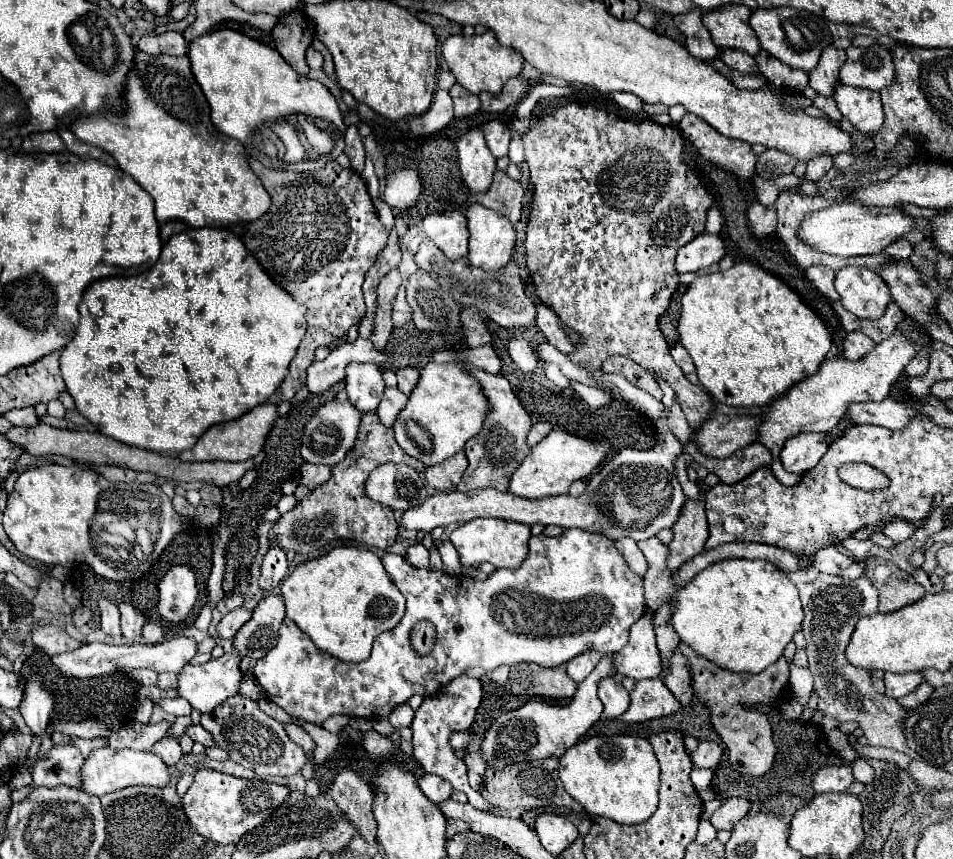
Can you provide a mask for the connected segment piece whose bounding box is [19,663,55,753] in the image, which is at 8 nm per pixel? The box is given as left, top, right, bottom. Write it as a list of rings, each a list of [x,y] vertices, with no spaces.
[[[27,663],[23,665],[21,675],[27,679],[27,687],[25,687],[25,695],[23,695],[19,711],[21,711],[27,727],[31,729],[31,733],[41,739],[39,751],[47,753],[53,747],[53,741],[45,733],[45,729],[49,725],[49,715],[51,715],[51,709],[55,703],[55,695],[49,689],[45,689],[39,679],[35,679],[35,675]]]

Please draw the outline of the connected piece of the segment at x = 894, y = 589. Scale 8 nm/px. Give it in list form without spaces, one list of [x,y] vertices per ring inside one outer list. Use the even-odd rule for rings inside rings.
[[[883,557],[866,559],[865,577],[879,589],[879,613],[897,611],[925,595],[925,589],[909,573]]]

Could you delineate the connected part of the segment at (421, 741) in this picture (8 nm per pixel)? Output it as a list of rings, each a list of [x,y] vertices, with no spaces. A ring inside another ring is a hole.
[[[461,675],[461,677],[455,677],[451,683],[449,683],[449,689],[443,689],[437,697],[429,697],[423,701],[423,705],[415,711],[415,719],[411,723],[411,729],[413,729],[413,755],[415,759],[421,763],[421,767],[427,771],[427,773],[433,773],[433,775],[439,775],[443,779],[447,779],[451,783],[451,787],[455,791],[463,791],[467,797],[469,797],[469,803],[475,807],[475,809],[485,809],[485,811],[495,811],[495,807],[491,803],[487,803],[477,791],[471,789],[469,781],[467,781],[467,767],[465,763],[455,757],[451,745],[449,745],[449,737],[451,733],[455,731],[467,731],[475,719],[475,711],[481,703],[481,681],[475,679],[475,677],[467,677],[467,675]]]

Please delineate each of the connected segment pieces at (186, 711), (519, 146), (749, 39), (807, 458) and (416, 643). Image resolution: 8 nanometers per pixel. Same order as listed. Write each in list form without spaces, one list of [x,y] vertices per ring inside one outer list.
[[[177,697],[177,699],[163,699],[161,701],[161,707],[163,707],[163,711],[167,711],[167,713],[171,713],[173,717],[181,717],[181,715],[191,715],[191,705],[185,701],[185,699],[181,699],[181,697]]]
[[[511,129],[511,143],[509,143],[509,159],[515,165],[523,163],[523,143],[521,143],[521,133]]]
[[[721,5],[721,9],[713,9],[709,13],[703,15],[703,25],[709,29],[715,45],[719,49],[723,47],[733,47],[733,49],[741,49],[749,55],[757,55],[759,53],[759,41],[749,25],[749,15],[751,15],[751,9],[745,7],[745,5]]]
[[[799,433],[795,437],[789,437],[779,455],[783,467],[797,475],[813,469],[829,449],[827,441],[829,437],[825,433]]]
[[[417,623],[417,627],[413,629],[413,635],[411,635],[411,641],[413,641],[413,647],[421,655],[429,653],[435,643],[435,627],[431,623]]]

